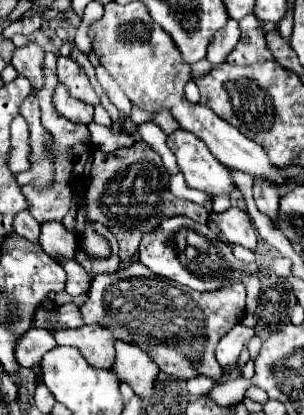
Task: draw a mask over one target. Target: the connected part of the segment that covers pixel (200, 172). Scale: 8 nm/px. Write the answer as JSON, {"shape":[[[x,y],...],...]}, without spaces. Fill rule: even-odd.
{"shape":[[[178,129],[168,137],[168,147],[176,155],[178,167],[182,169],[190,187],[200,189],[212,197],[230,195],[236,189],[230,169],[224,167],[196,135]]]}

